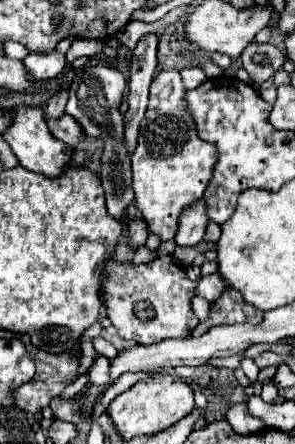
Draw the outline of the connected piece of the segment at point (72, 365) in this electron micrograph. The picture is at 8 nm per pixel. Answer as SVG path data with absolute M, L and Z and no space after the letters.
M18 335L22 339L22 343L26 345L30 357L34 359L36 363L36 375L32 381L28 381L26 385L20 385L16 389L16 407L24 409L26 413L40 413L44 407L50 405L50 399L60 395L66 385L74 383L78 379L78 367L82 365L82 353L74 353L74 351L68 351L68 353L60 353L60 355L52 355L52 353L46 353L42 349L36 349L32 343L30 343L30 337L26 335Z

